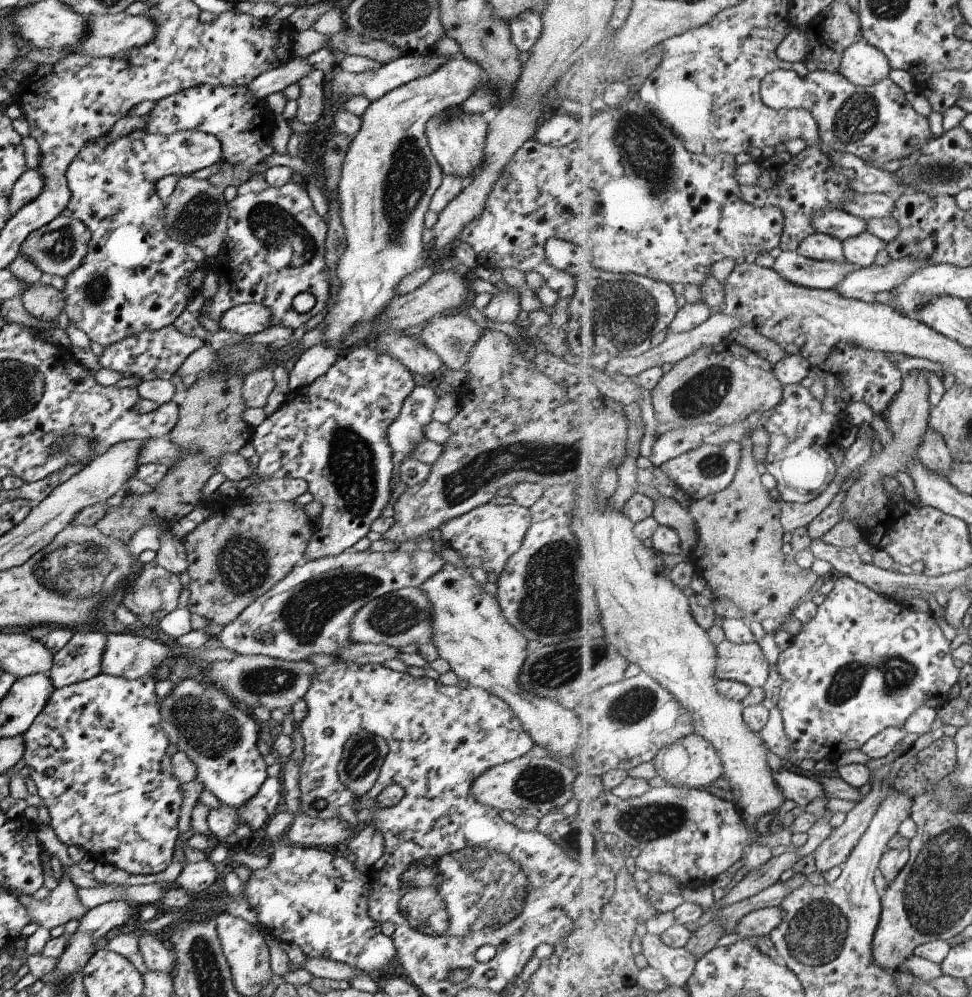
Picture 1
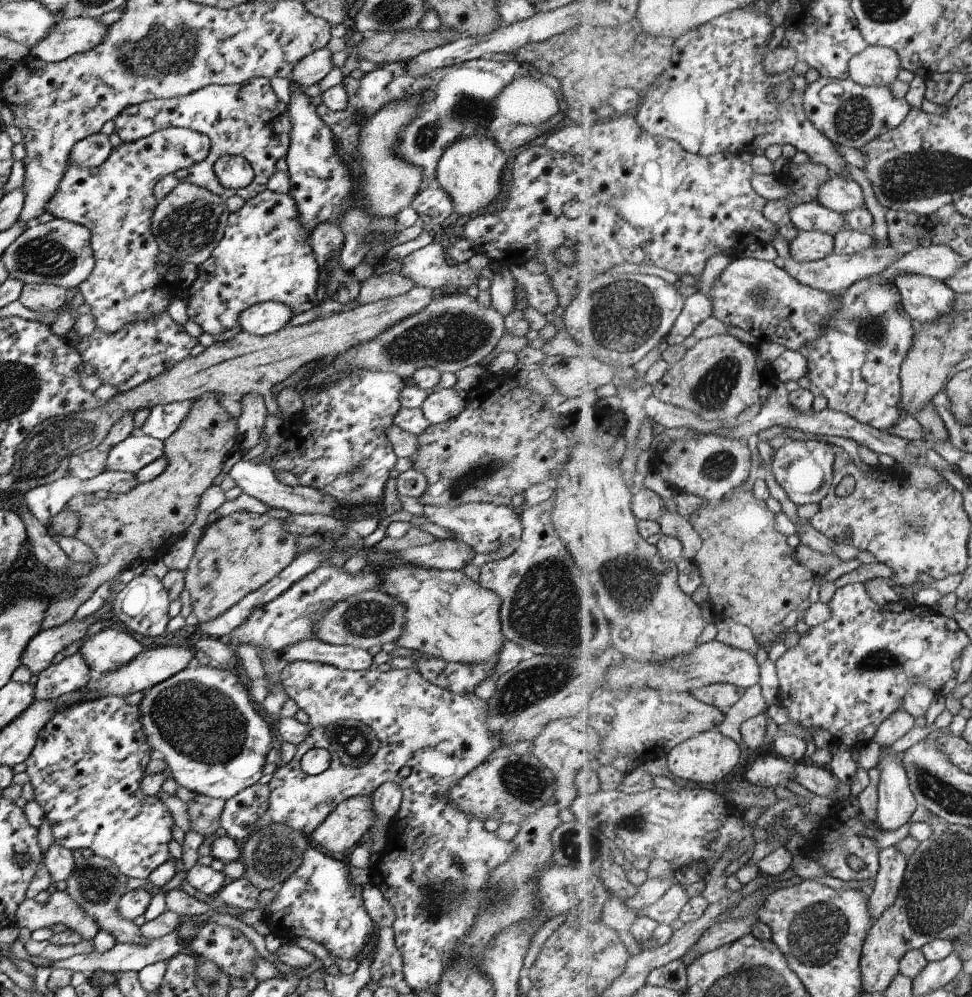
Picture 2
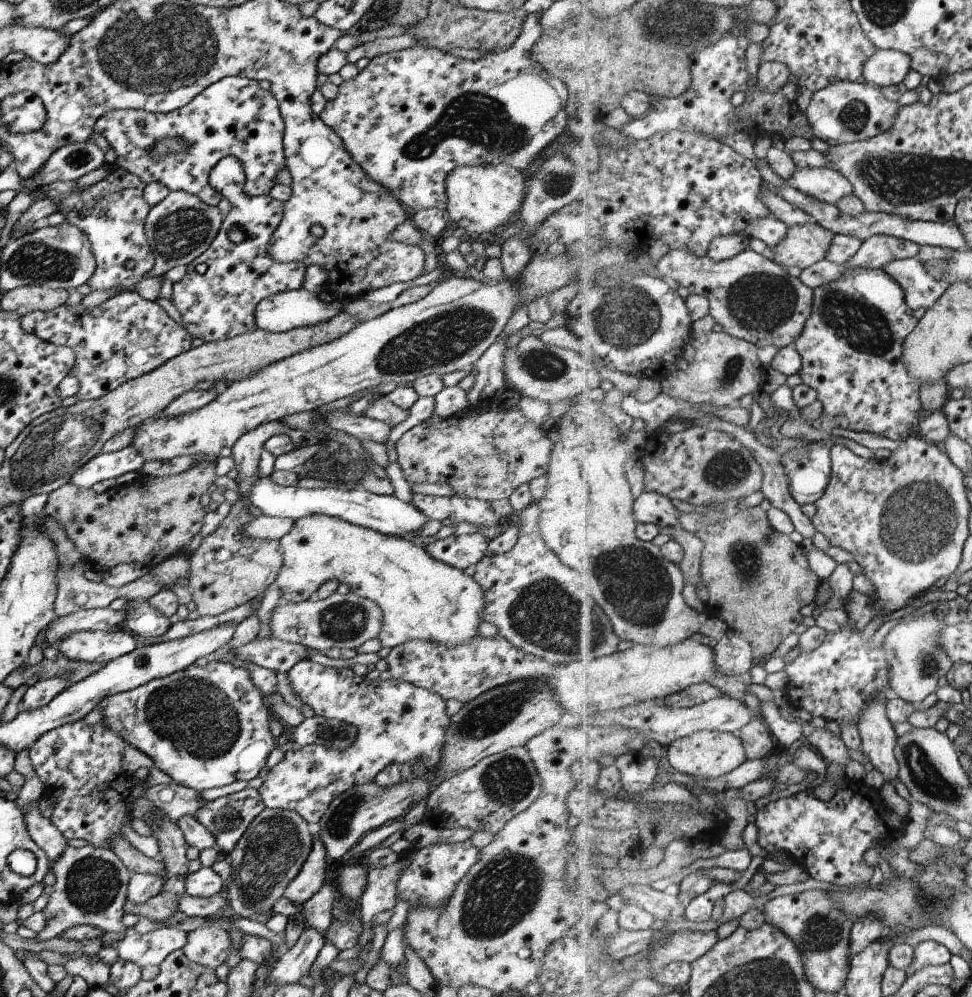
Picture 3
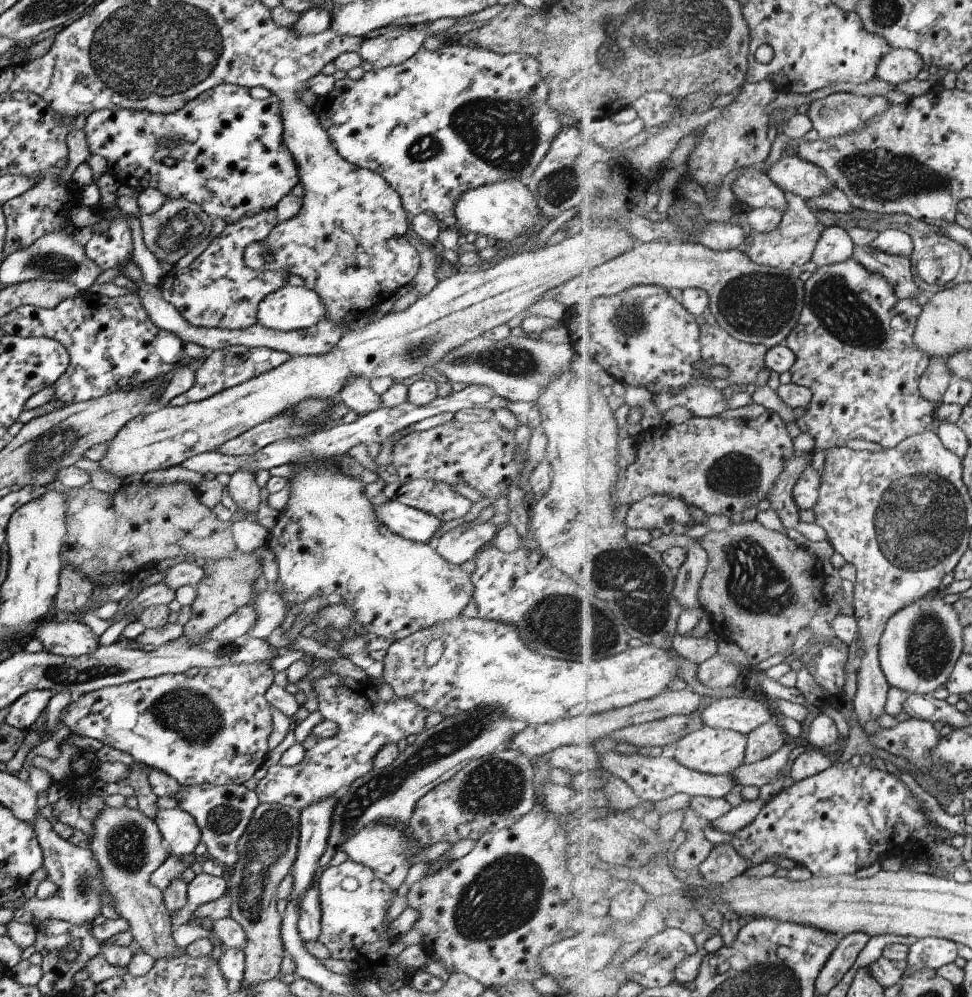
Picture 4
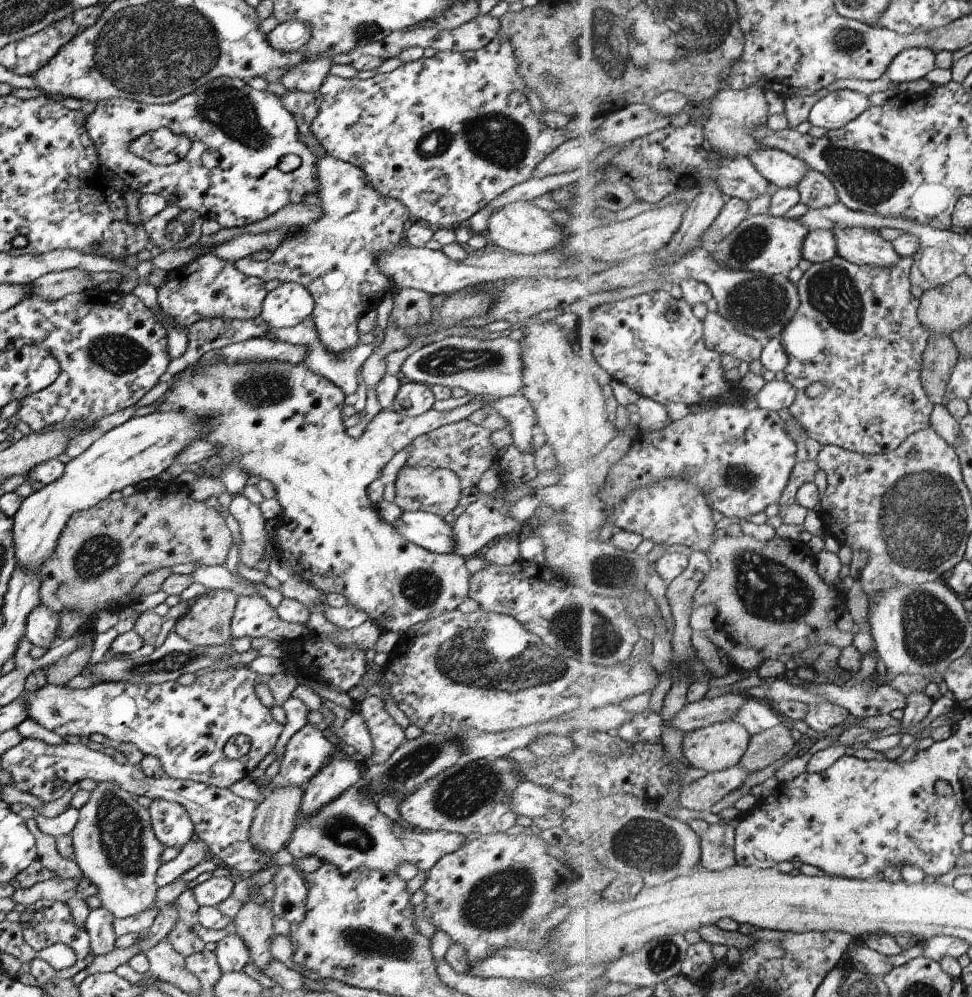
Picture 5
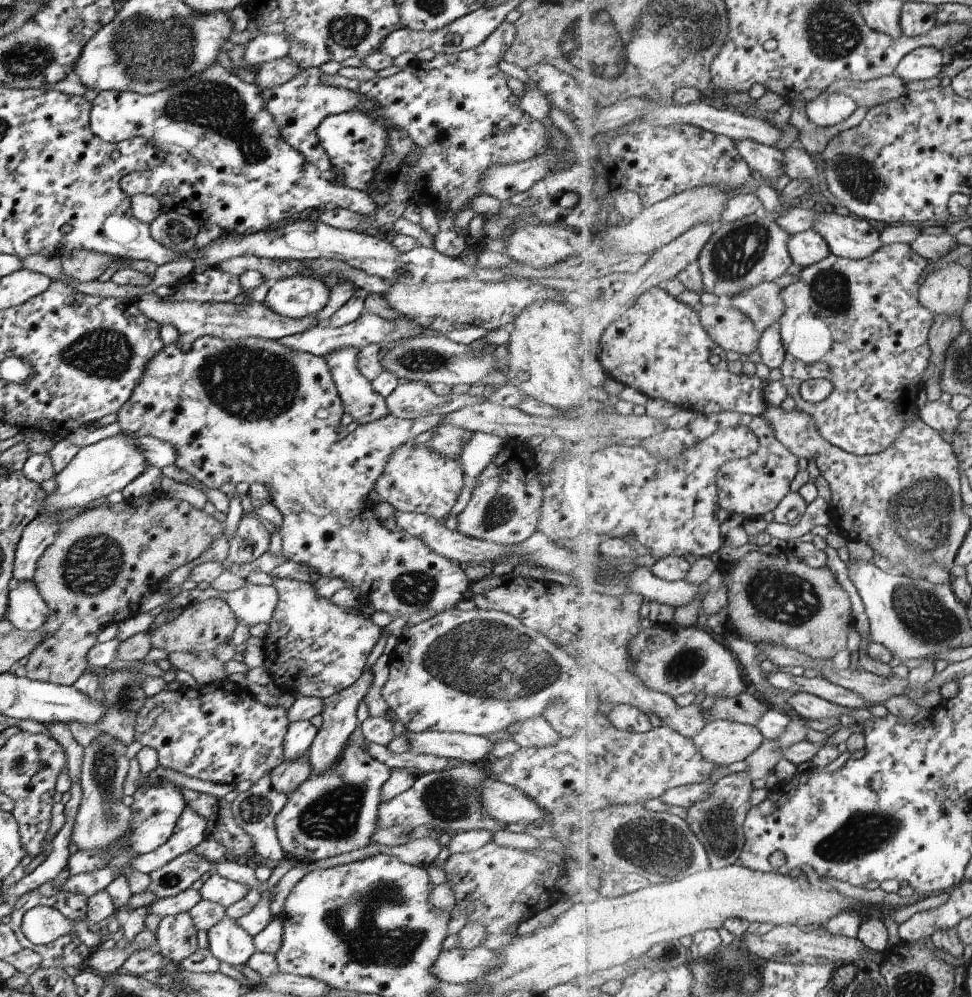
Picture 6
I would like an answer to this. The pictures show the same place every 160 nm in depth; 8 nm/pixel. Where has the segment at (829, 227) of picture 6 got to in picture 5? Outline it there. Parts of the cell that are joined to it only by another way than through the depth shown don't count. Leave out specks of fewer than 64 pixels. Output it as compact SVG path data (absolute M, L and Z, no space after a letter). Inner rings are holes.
M854 226L835 228L838 254L858 265L891 266L900 257L893 242L885 240L878 230Z

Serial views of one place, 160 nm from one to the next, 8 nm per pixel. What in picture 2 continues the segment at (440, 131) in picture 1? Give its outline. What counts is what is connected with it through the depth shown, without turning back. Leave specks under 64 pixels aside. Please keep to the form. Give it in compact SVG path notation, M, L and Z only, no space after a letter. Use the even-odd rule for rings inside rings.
M467 136L467 138L457 140L457 142L453 142L453 144L449 144L445 148L441 158L437 160L435 177L441 190L449 194L453 204L453 211L459 214L461 221L490 207L496 201L497 196L503 194L503 182L508 161L509 155L501 153L501 150L487 136Z

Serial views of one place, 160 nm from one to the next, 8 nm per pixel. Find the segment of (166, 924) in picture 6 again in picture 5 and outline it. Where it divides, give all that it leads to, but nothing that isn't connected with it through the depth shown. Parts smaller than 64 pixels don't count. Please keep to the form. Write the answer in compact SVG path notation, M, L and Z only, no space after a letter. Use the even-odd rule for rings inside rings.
M179 908L177 922L175 922L173 930L167 934L167 942L171 942L171 948L184 958L204 950L204 943L195 936L193 930L188 929L188 926L196 922L195 915Z

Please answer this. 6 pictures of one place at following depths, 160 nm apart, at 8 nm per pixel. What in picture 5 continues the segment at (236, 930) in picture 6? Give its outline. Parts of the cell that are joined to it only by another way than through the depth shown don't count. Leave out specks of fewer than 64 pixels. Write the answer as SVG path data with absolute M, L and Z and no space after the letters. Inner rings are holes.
M230 933L215 943L212 954L221 973L238 972L249 962L249 950L235 933Z

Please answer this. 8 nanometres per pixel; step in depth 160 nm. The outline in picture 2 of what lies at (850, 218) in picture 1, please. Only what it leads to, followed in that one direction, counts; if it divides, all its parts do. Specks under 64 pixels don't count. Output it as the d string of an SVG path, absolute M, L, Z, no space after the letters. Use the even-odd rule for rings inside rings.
M819 201L793 208L791 219L800 232L815 230L835 236L849 228L843 214L826 208Z

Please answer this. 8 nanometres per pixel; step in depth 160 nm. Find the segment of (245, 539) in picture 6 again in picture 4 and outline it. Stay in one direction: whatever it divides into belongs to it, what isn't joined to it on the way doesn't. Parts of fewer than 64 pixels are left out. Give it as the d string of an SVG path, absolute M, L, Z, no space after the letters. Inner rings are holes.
M235 470L227 482L227 495L235 502L237 509L245 514L256 515L259 508L259 487L254 474L247 470Z

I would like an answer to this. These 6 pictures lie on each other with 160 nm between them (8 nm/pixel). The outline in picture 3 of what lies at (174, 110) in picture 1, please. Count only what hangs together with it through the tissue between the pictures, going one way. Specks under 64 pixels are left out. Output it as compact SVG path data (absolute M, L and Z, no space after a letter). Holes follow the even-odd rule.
M239 76L221 78L204 88L185 106L167 114L139 109L117 109L105 112L97 118L92 128L92 132L103 136L113 149L115 160L112 167L135 174L145 184L161 182L169 191L183 191L198 196L201 202L209 206L216 206L223 199L223 196L210 186L208 174L211 168L225 156L235 156L241 162L245 174L243 194L246 197L268 194L269 188L277 184L275 181L277 170L286 167L282 148L283 131L284 124L275 96L269 90L261 89L257 81ZM163 138L181 138L189 144L189 148L185 146L181 152L165 158L153 158L149 154L149 148L153 148L153 144Z

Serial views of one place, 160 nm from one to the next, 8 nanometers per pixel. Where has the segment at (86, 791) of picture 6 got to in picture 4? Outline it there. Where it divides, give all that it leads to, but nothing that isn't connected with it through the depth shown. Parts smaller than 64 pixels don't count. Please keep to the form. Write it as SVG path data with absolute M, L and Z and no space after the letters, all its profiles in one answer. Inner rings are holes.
M105 805L90 822L93 836L89 838L87 847L101 872L105 894L113 898L110 906L115 914L128 923L134 945L138 945L153 961L183 954L184 949L175 944L174 928L170 924L169 912L162 902L162 892L149 884L151 872L169 856L154 820L143 816L137 808L109 808Z

